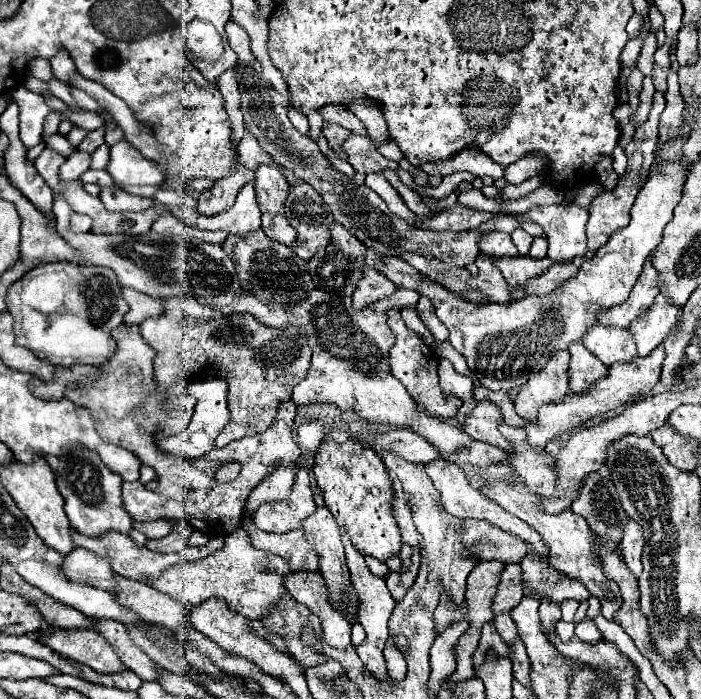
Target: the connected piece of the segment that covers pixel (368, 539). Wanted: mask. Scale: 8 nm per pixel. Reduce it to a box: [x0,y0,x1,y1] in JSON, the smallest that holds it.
[314,438,402,562]

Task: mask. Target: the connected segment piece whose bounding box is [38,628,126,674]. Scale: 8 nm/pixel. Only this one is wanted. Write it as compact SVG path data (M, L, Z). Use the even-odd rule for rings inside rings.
M48 628L46 632L38 632L38 642L56 650L58 654L72 658L80 664L86 664L102 674L124 672L126 666L116 656L112 646L104 642L100 634L94 630L60 630Z

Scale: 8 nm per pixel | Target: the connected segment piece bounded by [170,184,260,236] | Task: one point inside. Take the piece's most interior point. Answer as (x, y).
(244, 217)

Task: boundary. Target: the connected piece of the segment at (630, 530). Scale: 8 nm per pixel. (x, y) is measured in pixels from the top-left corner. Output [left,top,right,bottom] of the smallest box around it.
[622,520,644,578]

